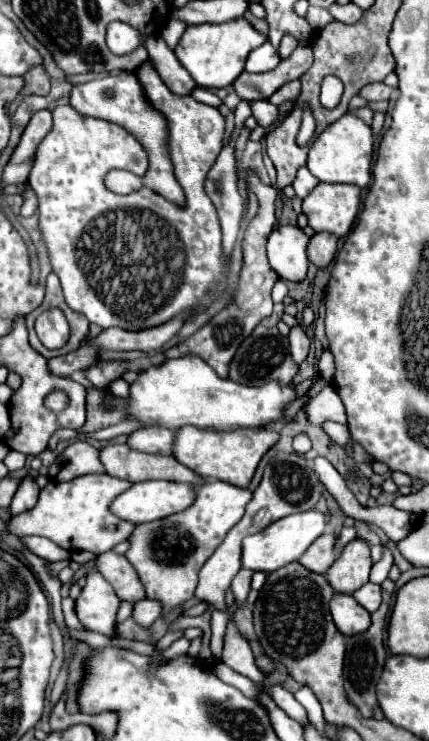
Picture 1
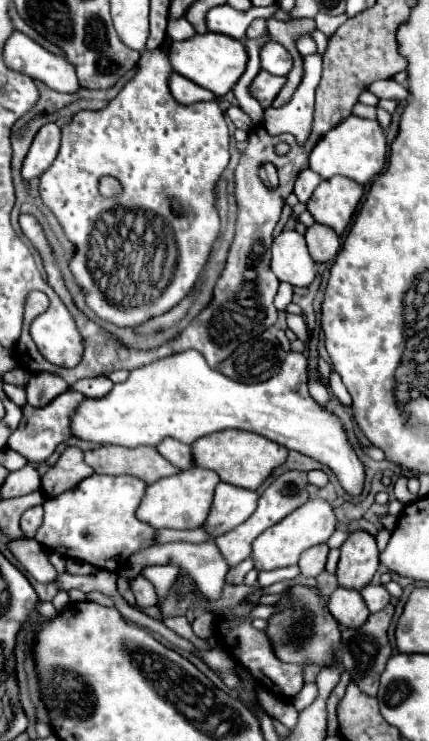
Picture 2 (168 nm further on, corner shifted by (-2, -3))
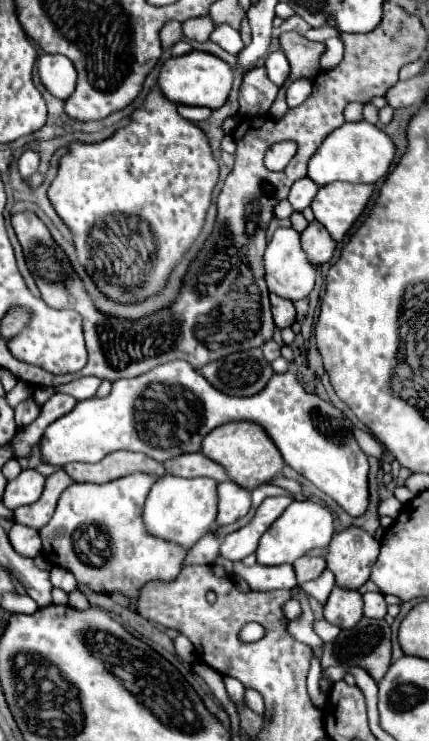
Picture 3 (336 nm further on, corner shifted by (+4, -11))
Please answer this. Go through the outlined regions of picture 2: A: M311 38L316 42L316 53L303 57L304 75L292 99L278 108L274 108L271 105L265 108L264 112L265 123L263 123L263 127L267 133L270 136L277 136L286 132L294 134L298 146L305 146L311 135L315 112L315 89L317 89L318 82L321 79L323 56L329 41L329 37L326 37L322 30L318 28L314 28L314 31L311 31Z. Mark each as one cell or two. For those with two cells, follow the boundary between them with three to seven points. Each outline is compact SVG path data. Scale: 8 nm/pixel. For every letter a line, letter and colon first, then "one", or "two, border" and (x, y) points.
A: one

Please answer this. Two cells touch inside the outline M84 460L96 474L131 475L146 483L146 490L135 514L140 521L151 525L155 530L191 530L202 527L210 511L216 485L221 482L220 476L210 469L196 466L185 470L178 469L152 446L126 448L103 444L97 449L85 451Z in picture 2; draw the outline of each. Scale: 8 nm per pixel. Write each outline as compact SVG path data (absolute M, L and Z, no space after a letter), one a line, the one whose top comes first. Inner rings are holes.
M103 444L97 449L85 451L84 460L96 474L131 475L141 479L146 486L181 472L152 446L126 448Z
M196 466L181 470L175 475L158 479L156 483L146 487L136 509L136 517L151 525L155 530L162 528L191 530L202 527L210 511L215 488L219 482L221 479L217 473Z

